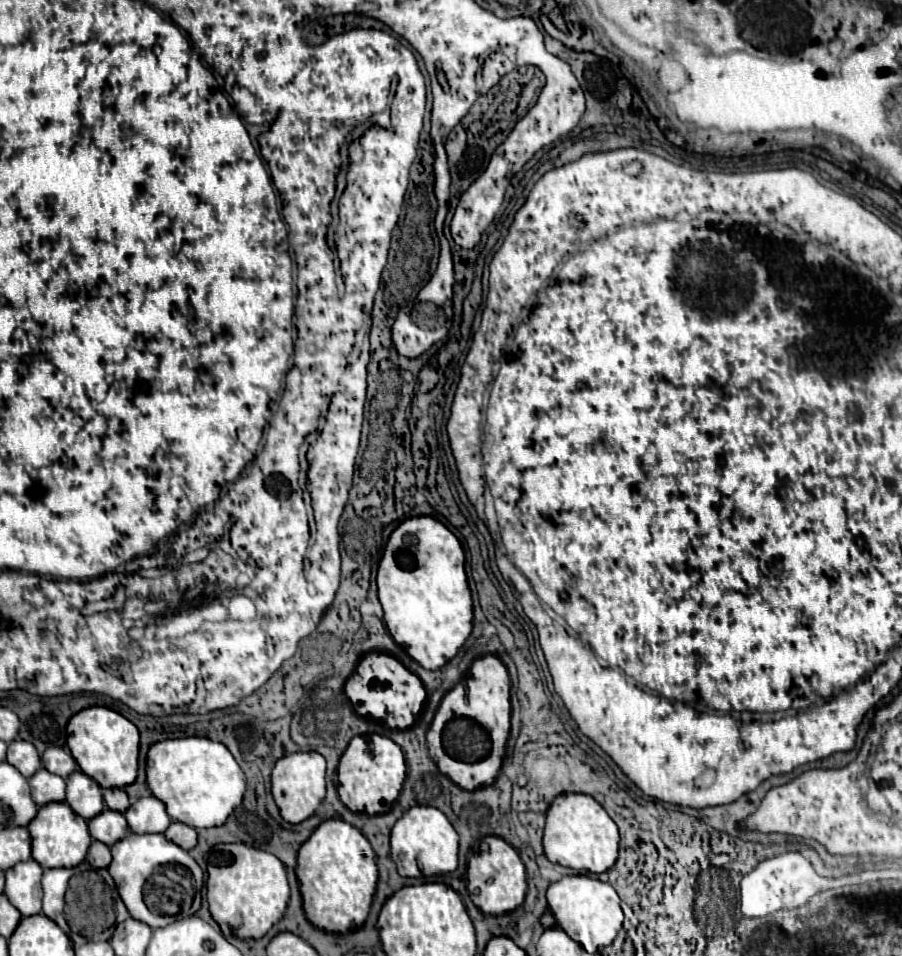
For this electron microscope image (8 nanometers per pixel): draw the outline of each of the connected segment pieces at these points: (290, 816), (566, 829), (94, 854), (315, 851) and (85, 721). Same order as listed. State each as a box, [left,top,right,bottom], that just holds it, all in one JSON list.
[[272,752,326,824],[544,794,620,874],[86,840,112,868],[296,820,378,934],[68,706,138,788]]

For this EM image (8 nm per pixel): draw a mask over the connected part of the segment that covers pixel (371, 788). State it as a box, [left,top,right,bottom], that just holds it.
[338,734,406,814]

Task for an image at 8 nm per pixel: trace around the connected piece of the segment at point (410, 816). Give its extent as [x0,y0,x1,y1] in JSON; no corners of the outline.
[390,806,458,876]

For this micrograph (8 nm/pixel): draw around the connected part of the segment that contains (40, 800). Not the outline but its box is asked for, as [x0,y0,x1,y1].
[30,768,66,806]

